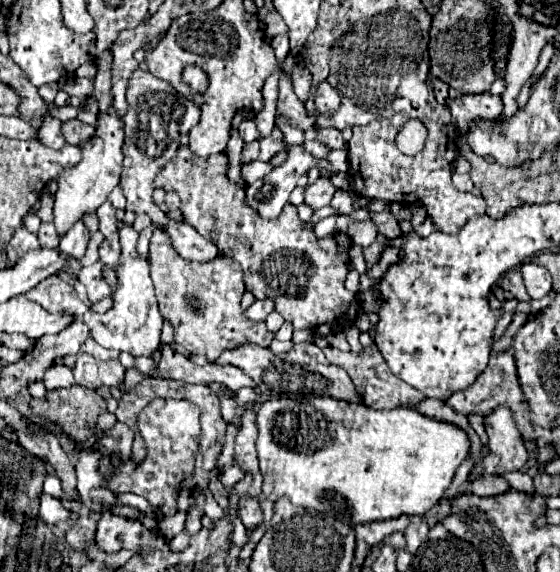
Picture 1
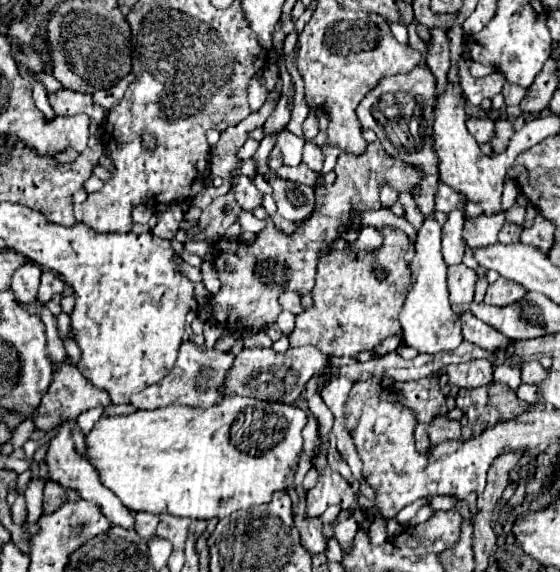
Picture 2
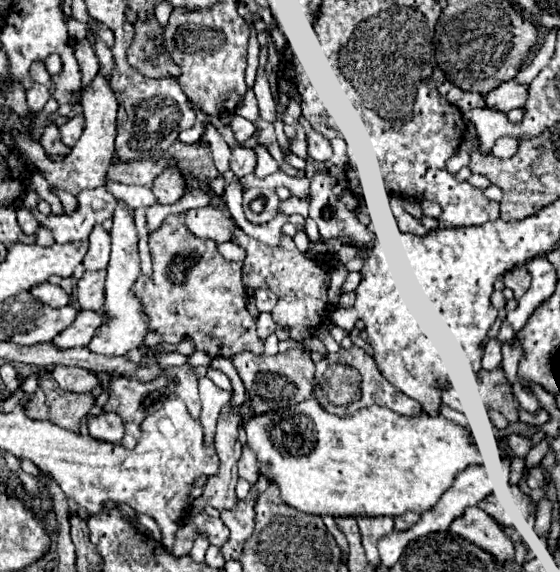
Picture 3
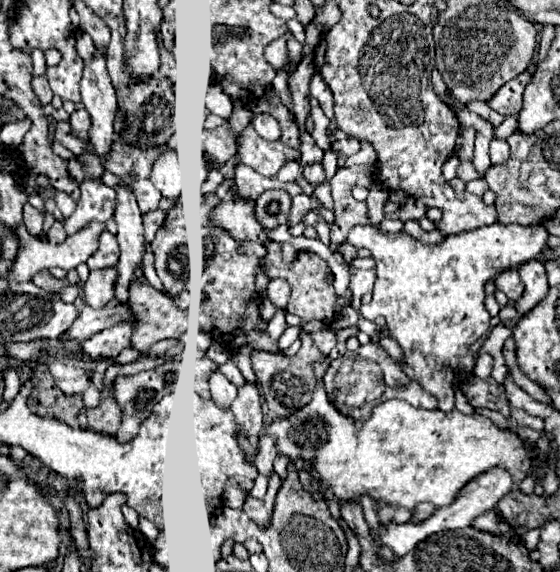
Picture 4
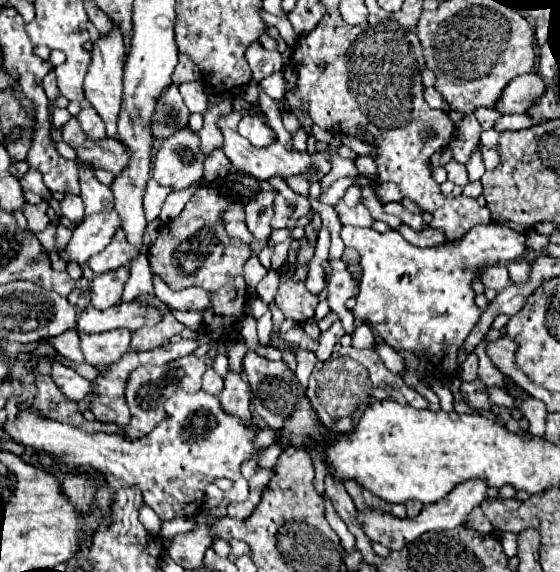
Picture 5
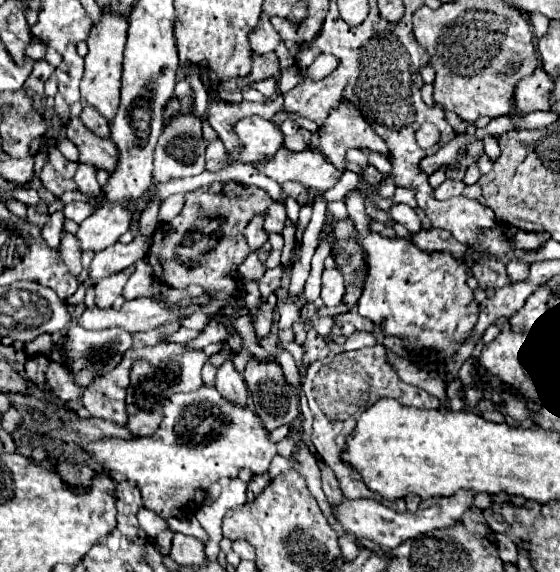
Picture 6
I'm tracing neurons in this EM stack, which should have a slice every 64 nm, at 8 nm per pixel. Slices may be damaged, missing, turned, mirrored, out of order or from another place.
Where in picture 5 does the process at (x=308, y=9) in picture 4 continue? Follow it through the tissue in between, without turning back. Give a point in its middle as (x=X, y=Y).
(x=272, y=3)

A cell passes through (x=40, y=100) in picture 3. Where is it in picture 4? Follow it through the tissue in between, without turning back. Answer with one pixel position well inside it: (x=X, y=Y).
(x=45, y=93)

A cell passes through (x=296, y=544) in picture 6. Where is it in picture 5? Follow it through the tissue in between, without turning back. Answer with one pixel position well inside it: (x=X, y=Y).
(x=293, y=545)

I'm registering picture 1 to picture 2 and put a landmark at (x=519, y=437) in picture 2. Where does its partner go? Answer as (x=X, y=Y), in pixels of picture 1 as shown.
(x=40, y=437)

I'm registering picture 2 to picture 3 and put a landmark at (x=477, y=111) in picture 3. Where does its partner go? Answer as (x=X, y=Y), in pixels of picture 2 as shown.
(x=91, y=115)

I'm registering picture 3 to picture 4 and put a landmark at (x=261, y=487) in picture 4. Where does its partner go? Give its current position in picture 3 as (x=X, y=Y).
(x=238, y=492)

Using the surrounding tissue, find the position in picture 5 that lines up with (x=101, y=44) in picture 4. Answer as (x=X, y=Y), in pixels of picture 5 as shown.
(x=112, y=43)

